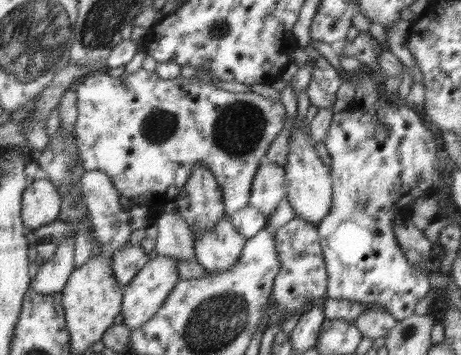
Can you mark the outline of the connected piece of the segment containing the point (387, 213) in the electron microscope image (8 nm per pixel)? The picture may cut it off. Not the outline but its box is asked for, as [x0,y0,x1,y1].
[317,95,440,321]

